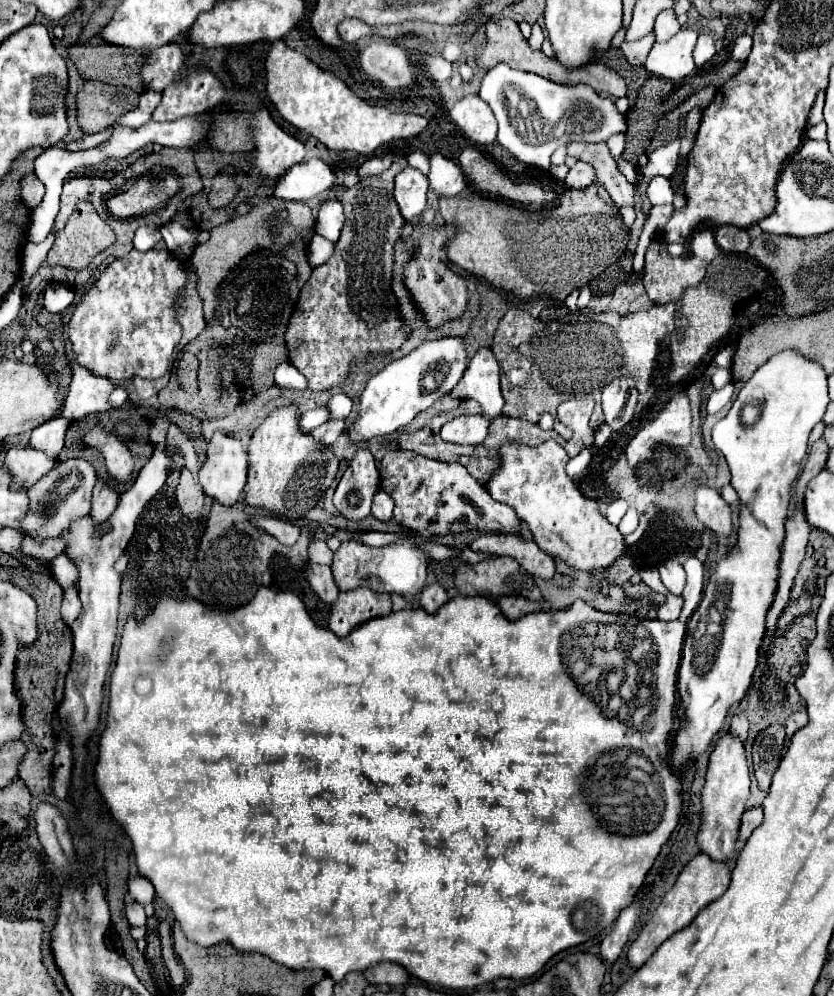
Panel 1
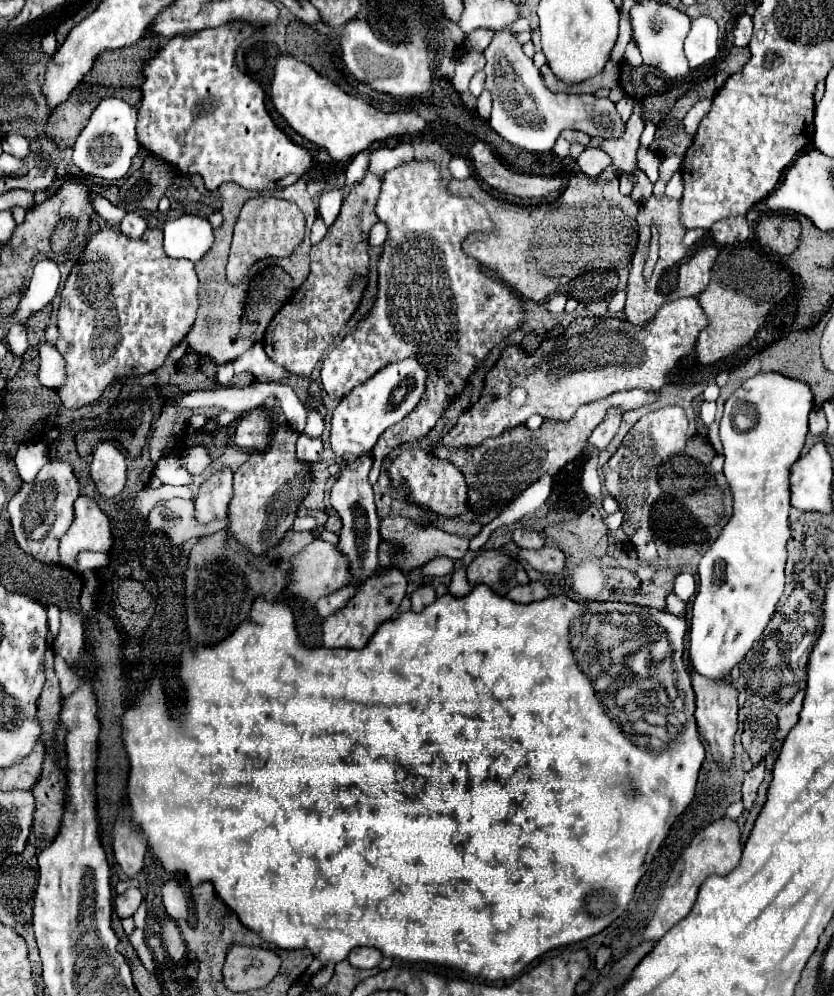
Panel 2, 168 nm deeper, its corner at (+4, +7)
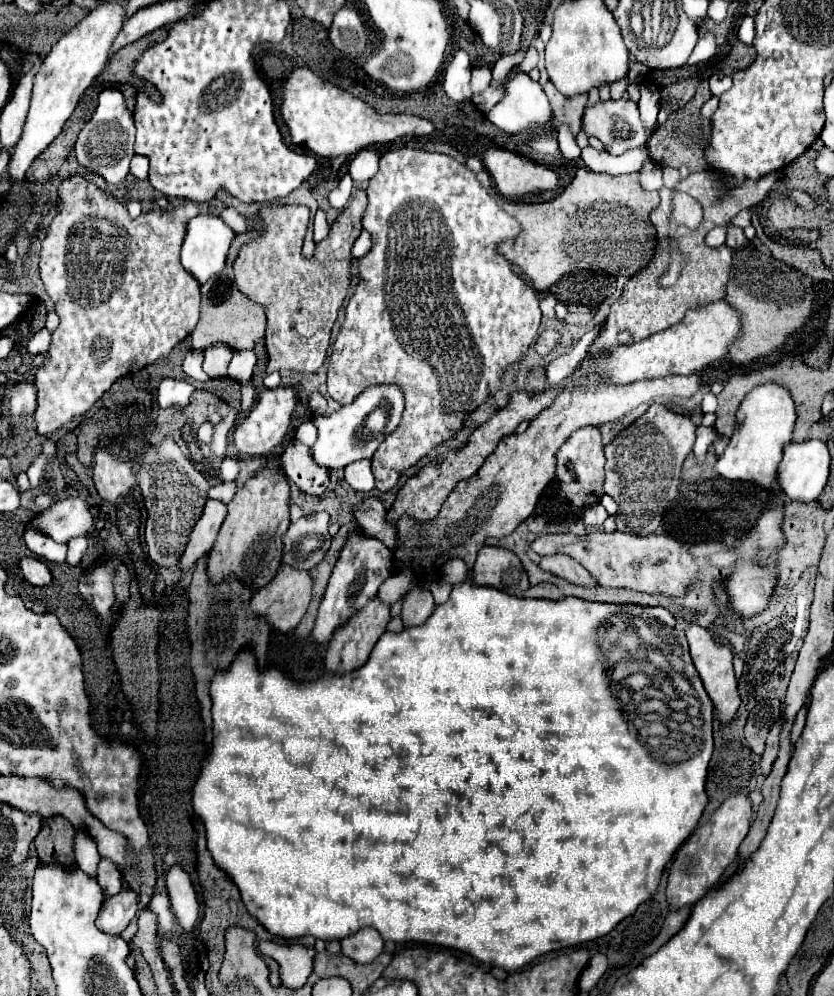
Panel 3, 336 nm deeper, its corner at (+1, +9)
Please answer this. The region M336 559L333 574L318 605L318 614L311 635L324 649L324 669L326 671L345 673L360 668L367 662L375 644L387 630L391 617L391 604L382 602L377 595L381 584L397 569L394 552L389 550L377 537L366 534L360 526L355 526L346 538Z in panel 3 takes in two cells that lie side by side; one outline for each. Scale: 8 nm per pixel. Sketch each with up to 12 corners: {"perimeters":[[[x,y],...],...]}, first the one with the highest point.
{"perimeters":[[[355,526],[336,559],[311,635],[326,646],[397,569]],[[368,600],[332,635],[324,669],[367,662],[387,630],[391,604]]]}

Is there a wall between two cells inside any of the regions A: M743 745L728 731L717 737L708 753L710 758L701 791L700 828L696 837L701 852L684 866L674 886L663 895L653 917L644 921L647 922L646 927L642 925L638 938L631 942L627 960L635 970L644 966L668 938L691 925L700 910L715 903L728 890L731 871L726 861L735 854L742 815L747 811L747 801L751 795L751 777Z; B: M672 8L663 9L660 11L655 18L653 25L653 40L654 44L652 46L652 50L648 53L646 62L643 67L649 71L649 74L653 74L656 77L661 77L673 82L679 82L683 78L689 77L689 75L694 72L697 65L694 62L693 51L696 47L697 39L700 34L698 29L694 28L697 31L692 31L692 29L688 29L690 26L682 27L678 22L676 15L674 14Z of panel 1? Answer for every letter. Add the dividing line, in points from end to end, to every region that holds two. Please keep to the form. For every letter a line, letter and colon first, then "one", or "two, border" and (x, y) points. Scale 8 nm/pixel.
A: two, border (701, 852), (714, 860), (725, 862)
B: two, border (681, 26), (668, 40), (654, 44)

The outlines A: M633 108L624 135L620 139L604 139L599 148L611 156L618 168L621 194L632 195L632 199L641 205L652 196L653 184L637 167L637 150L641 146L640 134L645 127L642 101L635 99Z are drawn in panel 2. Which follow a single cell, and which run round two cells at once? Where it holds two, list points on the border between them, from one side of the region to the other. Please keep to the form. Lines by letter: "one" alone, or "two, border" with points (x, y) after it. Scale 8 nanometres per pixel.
A: two, border (638, 168), (634, 172), (635, 184), (631, 194)

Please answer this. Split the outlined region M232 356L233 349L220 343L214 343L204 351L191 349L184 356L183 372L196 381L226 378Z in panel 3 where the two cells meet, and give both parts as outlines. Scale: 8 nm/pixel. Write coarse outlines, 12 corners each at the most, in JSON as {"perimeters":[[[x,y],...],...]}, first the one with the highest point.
{"perimeters":[[[214,343],[203,351],[210,379],[228,377],[233,349]],[[189,350],[183,372],[196,381],[210,379],[203,371],[203,351]]]}

